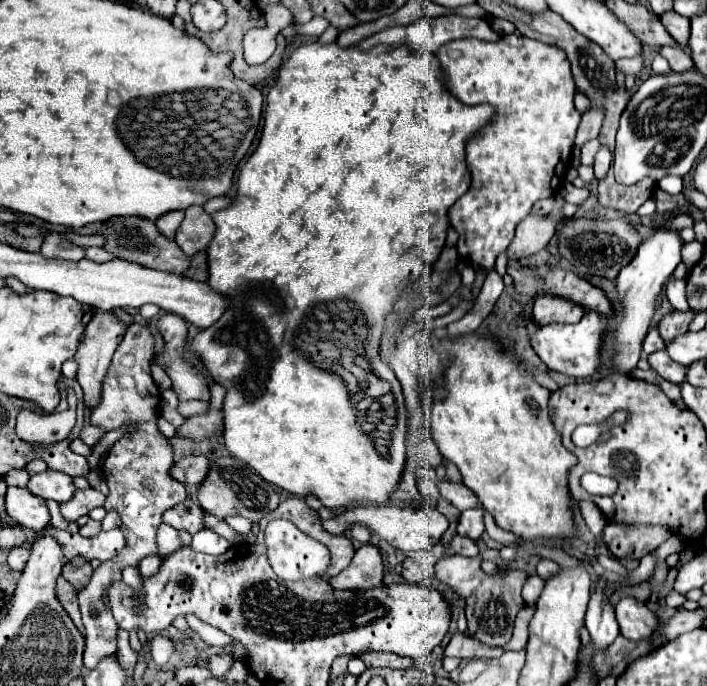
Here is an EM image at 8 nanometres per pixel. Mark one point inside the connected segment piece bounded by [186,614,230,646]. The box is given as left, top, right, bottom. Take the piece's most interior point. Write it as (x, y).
(211, 636)

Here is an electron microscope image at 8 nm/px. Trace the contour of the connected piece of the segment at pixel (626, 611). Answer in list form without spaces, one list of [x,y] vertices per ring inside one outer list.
[[[624,596],[616,604],[616,620],[620,624],[620,632],[630,640],[644,640],[654,634],[658,628],[658,618],[654,612],[650,612],[644,602]]]

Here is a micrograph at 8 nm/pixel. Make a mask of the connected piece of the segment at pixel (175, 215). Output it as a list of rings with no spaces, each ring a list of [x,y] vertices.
[[[172,210],[172,212],[162,214],[162,216],[156,220],[156,226],[158,226],[158,230],[160,230],[162,235],[174,240],[176,230],[178,230],[182,218],[184,218],[184,212],[182,212],[182,210]]]

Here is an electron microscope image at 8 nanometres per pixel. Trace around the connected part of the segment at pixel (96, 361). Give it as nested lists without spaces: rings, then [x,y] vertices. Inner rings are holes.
[[[96,310],[90,324],[86,326],[84,338],[78,346],[78,352],[74,356],[74,360],[78,362],[78,374],[76,380],[80,382],[82,390],[84,390],[84,402],[88,408],[96,406],[100,400],[100,388],[102,388],[102,378],[106,376],[106,370],[110,366],[112,354],[118,346],[118,342],[124,338],[124,332],[128,330],[128,324],[124,324],[112,310]]]

